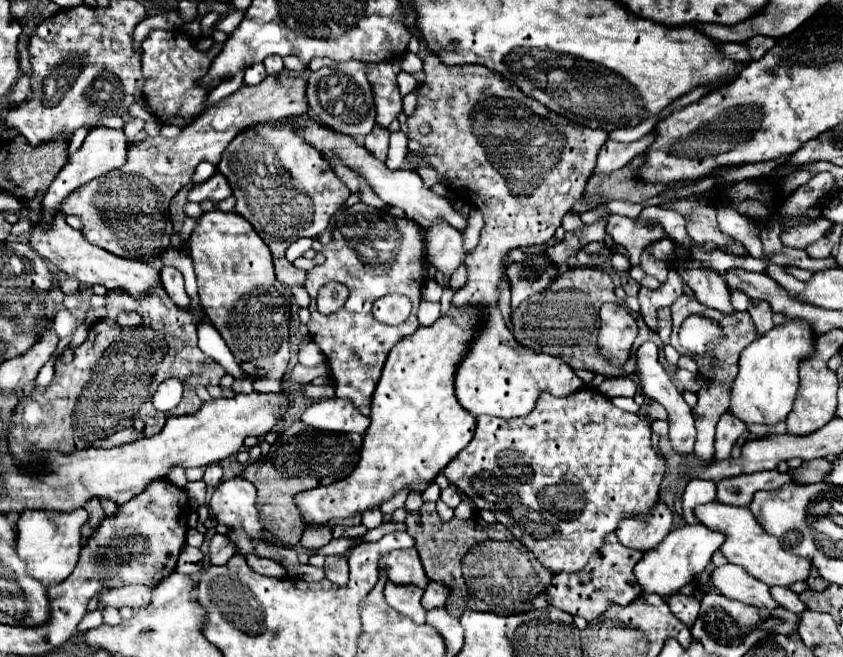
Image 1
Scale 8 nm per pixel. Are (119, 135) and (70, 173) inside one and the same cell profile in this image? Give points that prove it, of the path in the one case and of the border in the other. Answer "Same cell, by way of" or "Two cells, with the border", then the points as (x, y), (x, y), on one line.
Same cell, by way of (104, 140)

